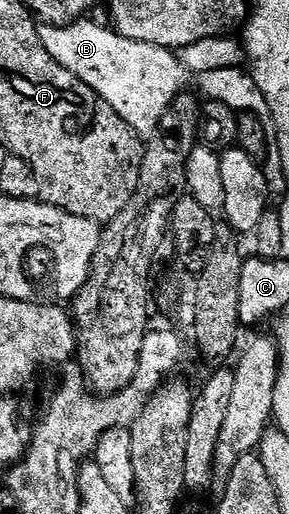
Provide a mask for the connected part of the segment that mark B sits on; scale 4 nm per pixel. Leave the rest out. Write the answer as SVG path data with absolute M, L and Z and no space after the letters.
M79 19L73 25L42 23L38 25L38 34L48 55L52 55L60 67L68 67L72 75L88 83L88 87L143 139L154 136L170 104L185 90L182 88L186 85L188 70L164 47L128 39L115 33L113 28L96 27L87 19Z

